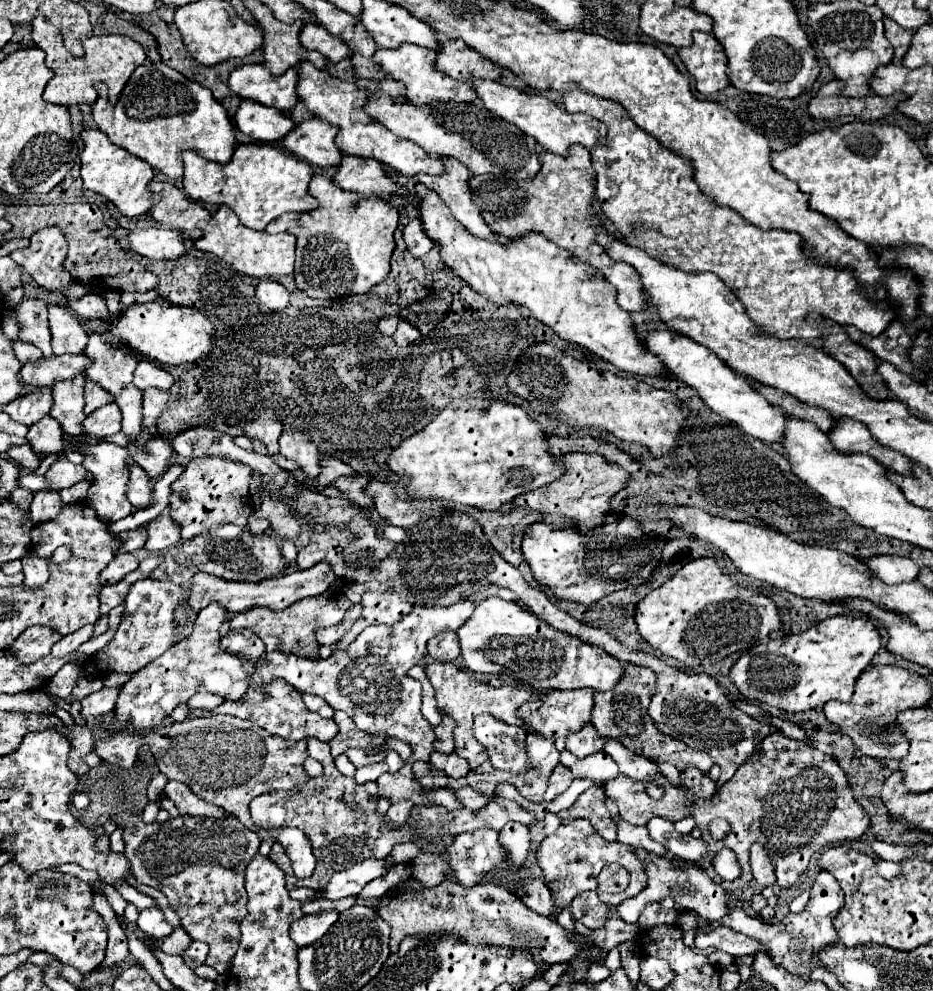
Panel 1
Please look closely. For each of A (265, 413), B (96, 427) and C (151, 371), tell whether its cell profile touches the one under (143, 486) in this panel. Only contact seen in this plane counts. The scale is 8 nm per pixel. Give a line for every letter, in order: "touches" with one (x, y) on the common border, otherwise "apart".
A: apart
B: apart
C: apart

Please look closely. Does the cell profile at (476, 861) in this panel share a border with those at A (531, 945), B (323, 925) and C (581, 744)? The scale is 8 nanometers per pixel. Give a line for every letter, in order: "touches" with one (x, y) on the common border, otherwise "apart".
A: touches (462, 884)
B: apart
C: apart

